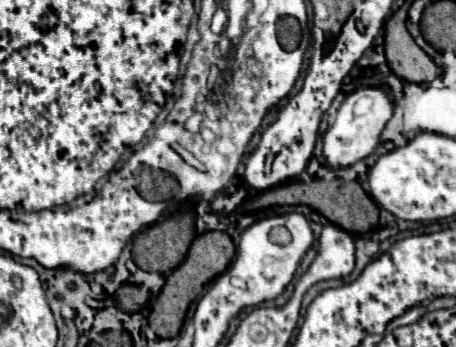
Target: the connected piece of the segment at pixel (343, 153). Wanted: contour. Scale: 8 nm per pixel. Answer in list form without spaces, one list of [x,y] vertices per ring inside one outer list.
[[[365,87],[361,91],[353,91],[351,95],[347,95],[337,111],[335,123],[322,137],[325,166],[330,169],[338,168],[336,166],[349,167],[365,159],[367,155],[375,153],[381,131],[385,123],[391,119],[391,113],[393,113],[393,103],[389,101],[385,89]]]

